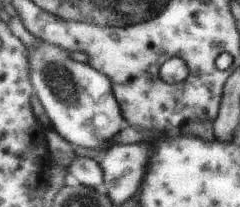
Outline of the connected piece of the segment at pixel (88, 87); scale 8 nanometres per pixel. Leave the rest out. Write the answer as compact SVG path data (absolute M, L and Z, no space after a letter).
M42 41L29 52L32 52L36 96L50 118L51 129L76 148L99 150L101 154L112 145L118 145L113 137L126 127L126 120L111 79L88 63L72 60L70 51L60 45Z

